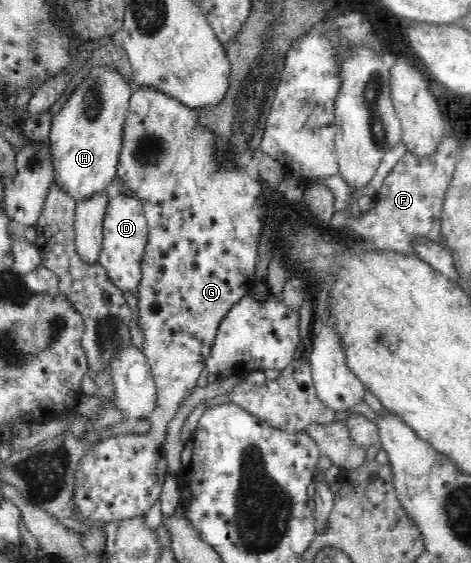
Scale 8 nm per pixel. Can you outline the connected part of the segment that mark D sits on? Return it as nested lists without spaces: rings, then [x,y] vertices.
[[[125,194],[110,199],[103,220],[102,248],[98,260],[112,281],[124,292],[137,292],[137,284],[141,279],[140,261],[148,236],[147,218],[140,199]]]

